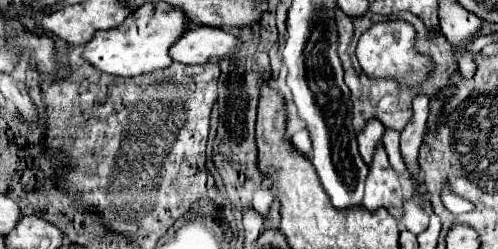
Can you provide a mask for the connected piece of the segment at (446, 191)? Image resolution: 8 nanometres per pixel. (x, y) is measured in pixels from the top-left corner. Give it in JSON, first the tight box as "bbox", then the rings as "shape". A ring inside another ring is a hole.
{"bbox":[441,182,473,214],"shape":[[[447,182],[441,188],[441,202],[443,202],[443,206],[449,212],[455,212],[455,214],[465,214],[465,212],[471,212],[473,210],[473,202],[467,200],[467,198],[457,196]]]}

